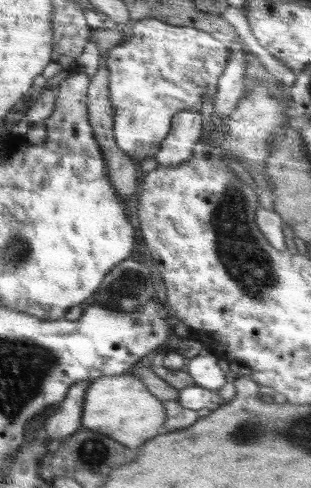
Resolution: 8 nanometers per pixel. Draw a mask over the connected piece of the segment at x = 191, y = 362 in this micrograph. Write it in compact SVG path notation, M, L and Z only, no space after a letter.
M205 346L197 356L186 360L184 368L198 386L209 390L219 390L225 385L227 379L217 361L219 361L218 354Z

